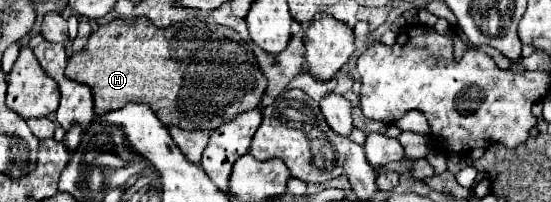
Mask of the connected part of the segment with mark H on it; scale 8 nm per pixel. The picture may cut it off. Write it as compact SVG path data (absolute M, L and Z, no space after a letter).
M147 17L113 19L101 25L85 49L69 57L65 75L91 87L95 113L137 101L147 103L165 127L177 125L187 131L213 131L227 117L259 107L267 89L253 51L233 29L209 23L161 29Z

